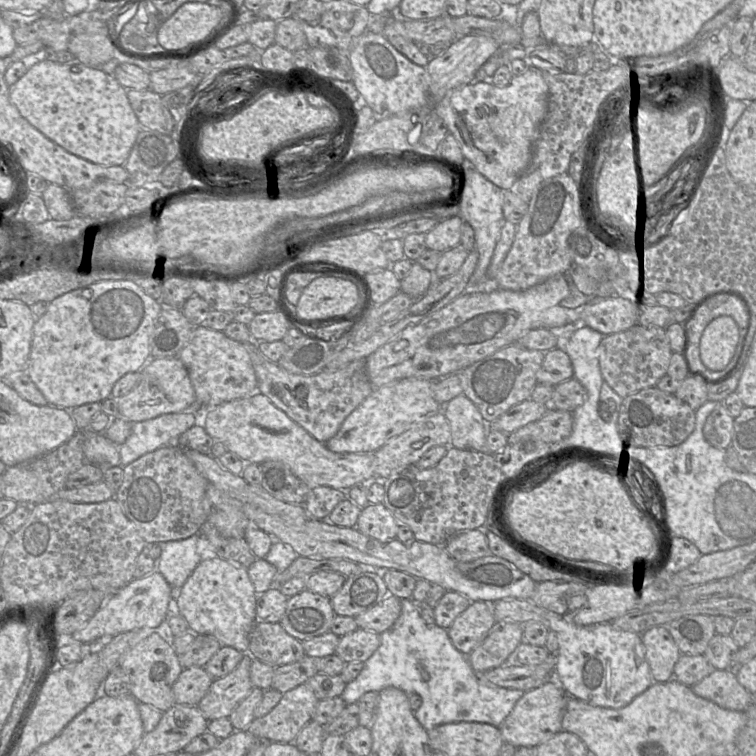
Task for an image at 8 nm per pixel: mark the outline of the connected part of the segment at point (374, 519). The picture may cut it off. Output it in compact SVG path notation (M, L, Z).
M383 503L368 504L361 510L355 528L366 536L389 542L396 538L399 523Z

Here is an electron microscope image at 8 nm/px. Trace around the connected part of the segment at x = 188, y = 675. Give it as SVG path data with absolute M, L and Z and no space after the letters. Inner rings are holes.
M203 667L183 669L173 685L176 704L197 705L209 690L214 679Z

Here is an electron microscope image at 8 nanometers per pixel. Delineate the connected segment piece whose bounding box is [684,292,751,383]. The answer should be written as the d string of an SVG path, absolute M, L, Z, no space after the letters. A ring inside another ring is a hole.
M720 292L708 297L698 308L685 329L687 351L684 356L686 357L689 371L702 375L710 383L722 381L735 367L735 362L741 354L750 318L751 314L747 304L735 293ZM722 315L730 316L734 319L739 327L740 339L734 356L725 369L711 372L705 369L699 358L699 340L707 325L713 319Z

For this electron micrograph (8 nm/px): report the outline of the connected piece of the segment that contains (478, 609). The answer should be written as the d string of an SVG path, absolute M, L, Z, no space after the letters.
M472 602L447 628L449 638L458 651L468 655L497 622L493 602Z

